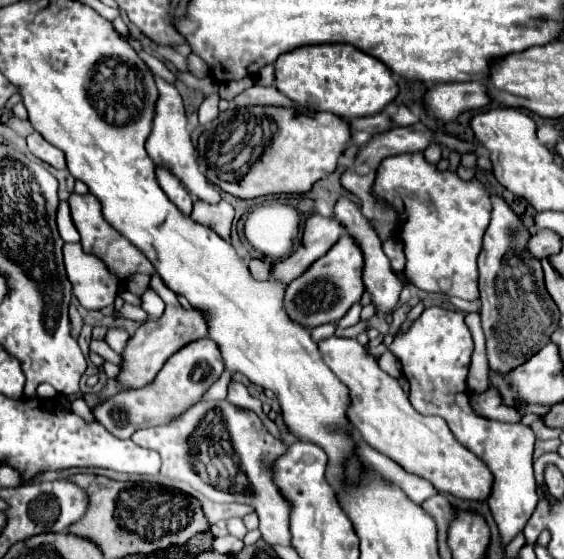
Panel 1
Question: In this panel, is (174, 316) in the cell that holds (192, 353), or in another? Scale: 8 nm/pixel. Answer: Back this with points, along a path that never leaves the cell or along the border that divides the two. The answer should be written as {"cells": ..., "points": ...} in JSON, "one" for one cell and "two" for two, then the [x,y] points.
{"cells":"two","points":[[148,385],[155,381],[163,364],[175,352],[180,351],[187,344],[194,343],[195,340],[200,340],[209,335]]}

